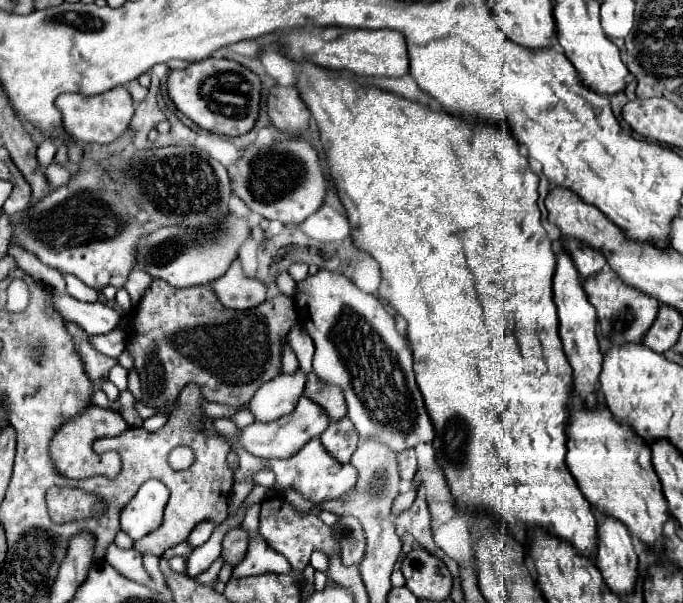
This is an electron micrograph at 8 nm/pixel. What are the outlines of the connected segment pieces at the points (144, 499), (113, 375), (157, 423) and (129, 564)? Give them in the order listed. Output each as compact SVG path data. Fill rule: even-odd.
M147 481L137 491L133 501L129 501L129 505L121 511L121 529L133 541L151 533L151 529L161 523L167 497L169 489L161 481Z
M119 363L109 371L109 379L119 387L119 391L127 389L127 369L121 367Z
M157 414L143 421L143 429L153 433L153 431L161 429L165 423L167 423L167 414Z
M111 543L109 549L107 549L107 555L105 555L105 561L109 565L113 565L113 569L119 571L127 579L133 579L133 581L143 583L143 585L151 583L151 577L143 567L143 557L135 549L127 549L125 551L125 549L119 549L119 547L115 547Z

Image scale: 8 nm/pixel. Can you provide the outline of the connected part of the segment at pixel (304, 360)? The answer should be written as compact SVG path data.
M295 325L287 339L291 341L291 349L295 351L297 359L299 359L299 367L309 373L311 371L311 357L313 357L313 339L307 335L307 331L303 329L303 325Z

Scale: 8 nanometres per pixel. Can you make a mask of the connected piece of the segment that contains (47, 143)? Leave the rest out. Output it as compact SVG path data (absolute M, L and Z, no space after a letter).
M43 139L37 147L37 161L47 167L53 159L55 159L55 151L57 151L57 145L51 141L51 139Z

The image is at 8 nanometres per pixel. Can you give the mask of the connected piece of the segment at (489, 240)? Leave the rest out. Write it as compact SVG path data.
M299 63L301 77L297 81L297 89L307 103L311 115L315 117L321 143L325 147L328 173L334 185L337 185L339 199L347 209L347 219L351 223L351 239L357 249L369 253L381 269L381 285L379 297L387 299L389 305L405 317L409 323L409 343L413 351L413 369L417 375L417 385L423 393L427 413L435 427L433 449L437 455L437 463L443 469L443 475L449 483L453 503L457 513L487 513L501 519L507 527L507 533L517 539L517 533L523 533L523 549L527 551L527 535L541 529L553 537L559 537L571 543L579 555L593 559L597 553L597 519L589 501L577 487L573 479L565 455L567 455L567 427L569 425L569 403L573 401L573 369L565 357L561 339L559 339L559 325L557 325L557 309L553 305L553 273L555 273L555 253L551 249L551 241L541 223L541 209L537 205L539 193L539 177L531 171L529 161L519 155L519 145L515 143L513 135L509 133L507 125L477 125L465 119L445 115L433 111L429 107L419 105L417 101L381 91L363 87L349 79L333 79L329 71L311 65Z

